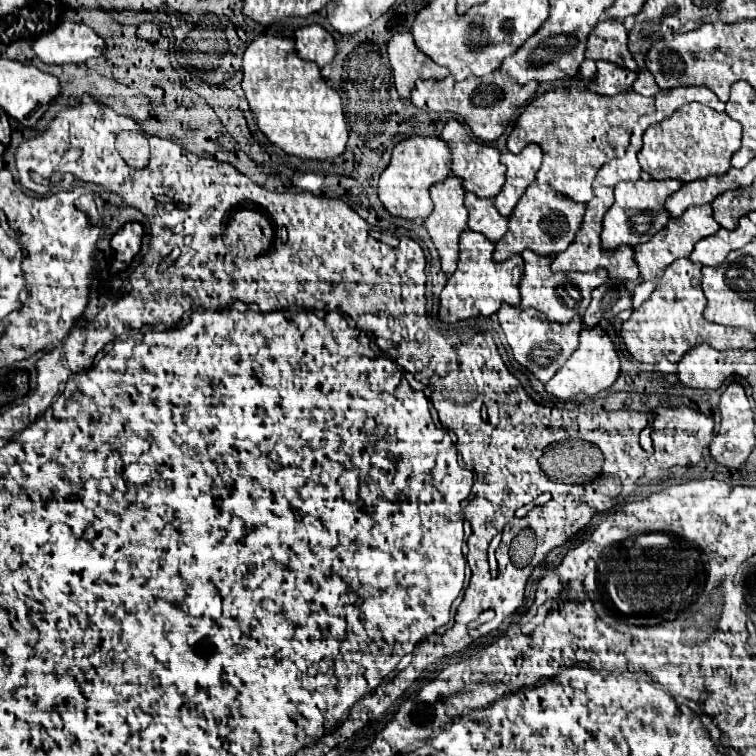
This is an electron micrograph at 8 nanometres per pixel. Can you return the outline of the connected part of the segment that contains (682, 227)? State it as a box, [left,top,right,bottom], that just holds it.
[635,204,719,282]

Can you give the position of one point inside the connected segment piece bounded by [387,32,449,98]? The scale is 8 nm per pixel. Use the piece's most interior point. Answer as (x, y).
(409, 64)

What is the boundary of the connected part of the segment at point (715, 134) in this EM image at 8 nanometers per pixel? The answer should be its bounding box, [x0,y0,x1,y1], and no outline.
[637,102,741,182]

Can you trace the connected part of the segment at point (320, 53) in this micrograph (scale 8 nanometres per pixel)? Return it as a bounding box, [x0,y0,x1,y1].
[295,24,337,68]

